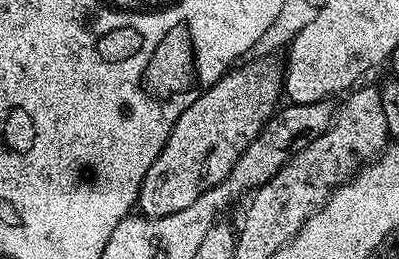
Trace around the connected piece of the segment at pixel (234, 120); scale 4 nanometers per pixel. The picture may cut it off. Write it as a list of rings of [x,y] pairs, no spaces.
[[[255,60],[252,64],[247,63],[240,63],[234,70],[228,70],[209,90],[199,95],[197,102],[193,102],[193,106],[189,106],[189,110],[185,110],[181,118],[177,118],[161,154],[157,154],[157,162],[149,166],[149,174],[145,174],[145,182],[141,182],[137,208],[142,215],[177,214],[177,210],[185,210],[185,206],[201,198],[205,190],[220,184],[233,170],[237,158],[241,158],[249,142],[253,142],[253,138],[261,134],[263,127],[275,115],[281,104],[279,96],[281,100],[285,92],[284,69],[280,65],[278,68],[271,60]]]

